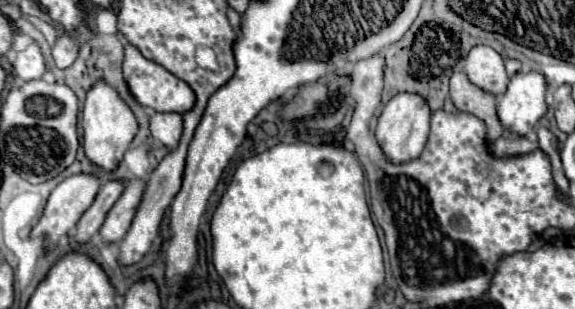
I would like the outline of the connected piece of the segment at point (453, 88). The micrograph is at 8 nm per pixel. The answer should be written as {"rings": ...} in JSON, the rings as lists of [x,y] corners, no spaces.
{"rings":[[[460,71],[452,73],[450,77],[450,99],[458,111],[472,113],[486,123],[486,137],[490,141],[504,135],[504,129],[496,115],[496,97],[482,93],[482,89],[472,85]]]}

